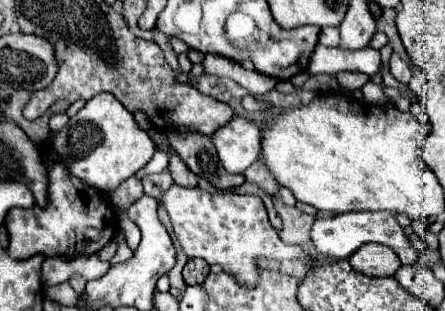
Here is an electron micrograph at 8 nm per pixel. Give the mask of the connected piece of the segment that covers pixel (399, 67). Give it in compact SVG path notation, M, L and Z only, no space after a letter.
M392 54L392 58L390 58L390 72L398 82L402 82L406 86L412 82L412 76L414 76L410 66L398 54Z

